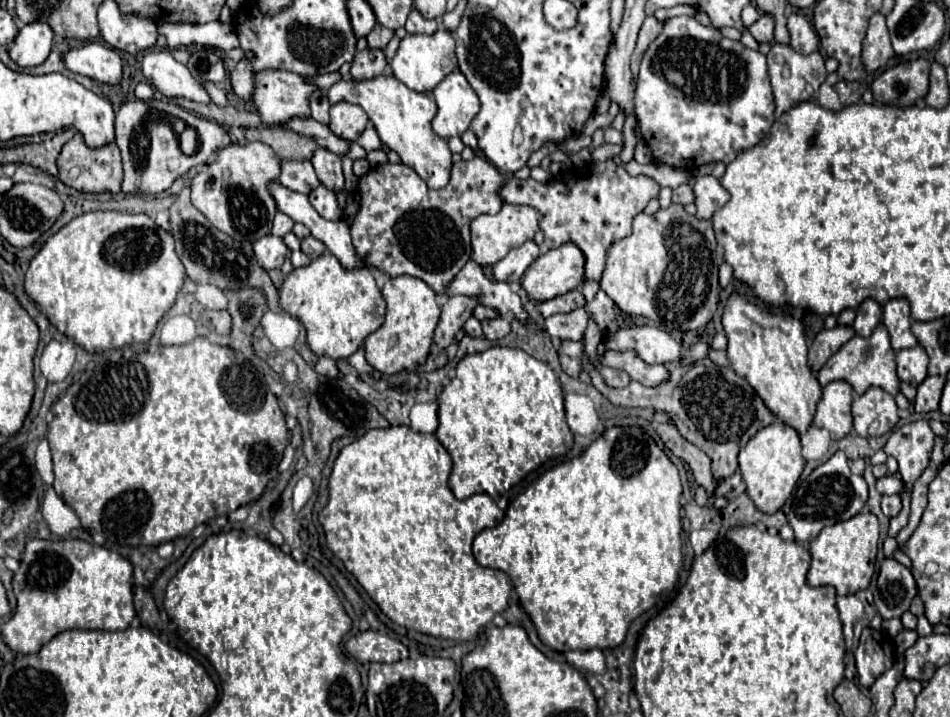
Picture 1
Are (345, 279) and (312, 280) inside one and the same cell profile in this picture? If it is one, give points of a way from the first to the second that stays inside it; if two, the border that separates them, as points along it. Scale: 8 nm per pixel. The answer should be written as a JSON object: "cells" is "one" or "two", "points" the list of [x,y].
{"cells":"one","points":[[344,280],[320,292]]}

